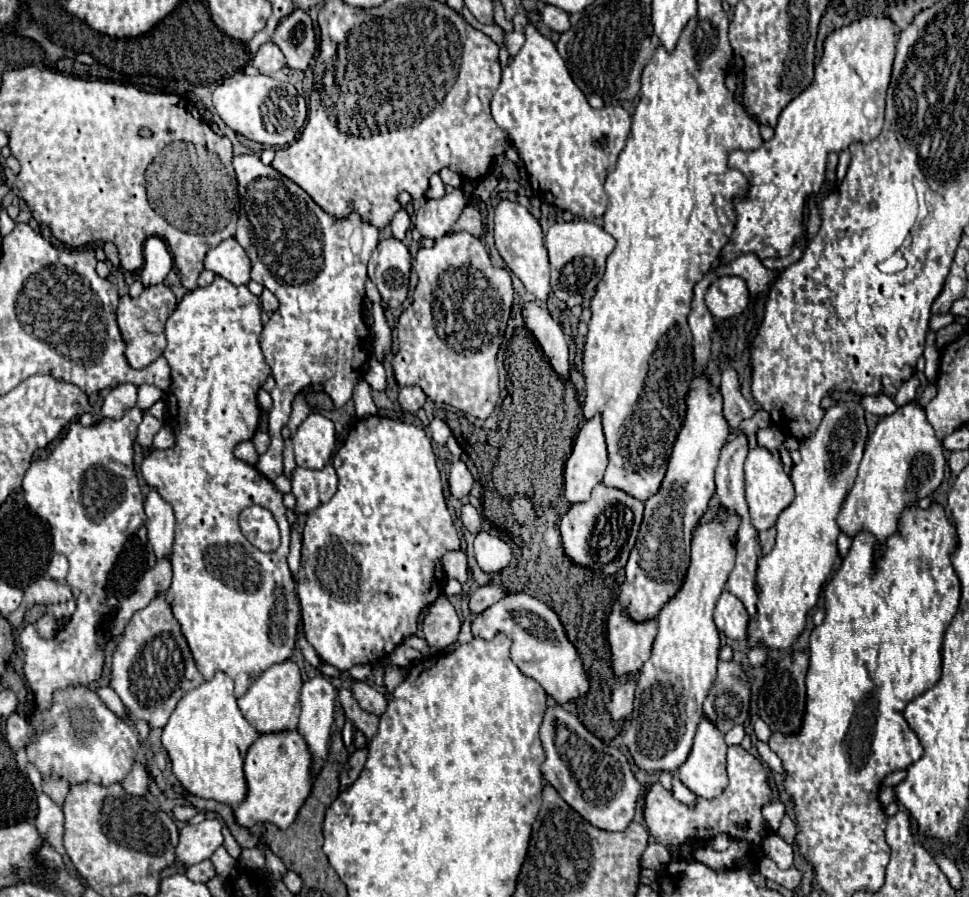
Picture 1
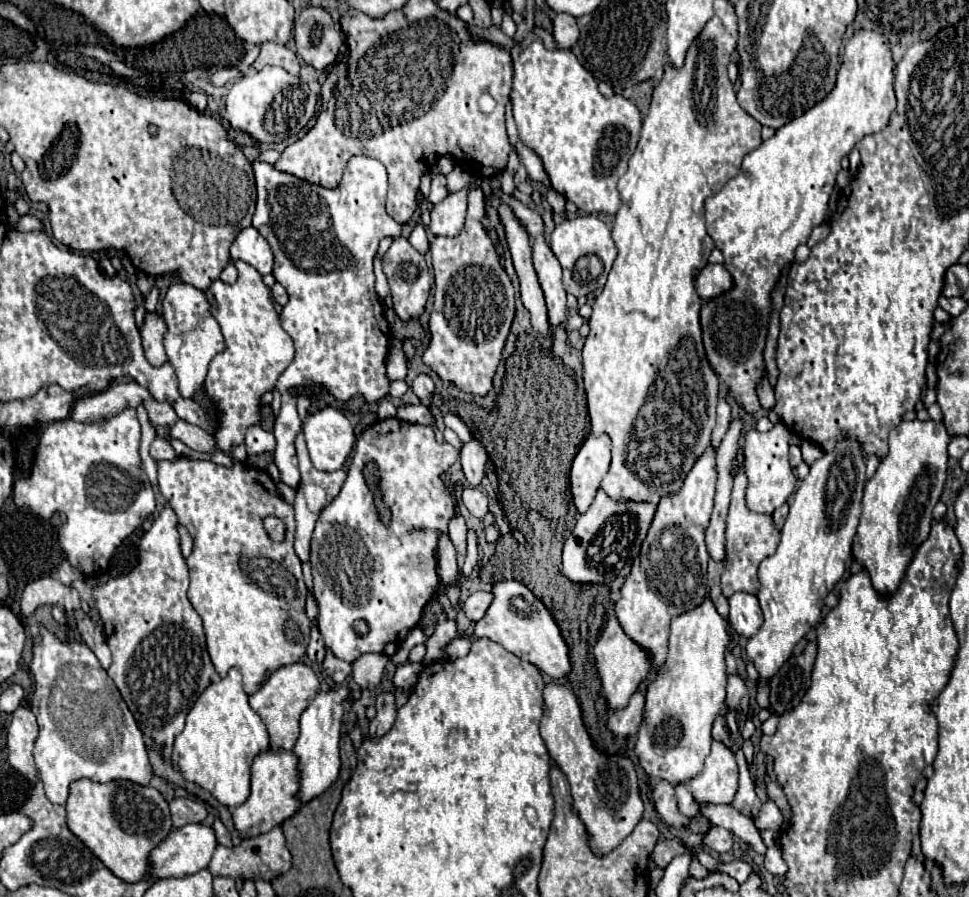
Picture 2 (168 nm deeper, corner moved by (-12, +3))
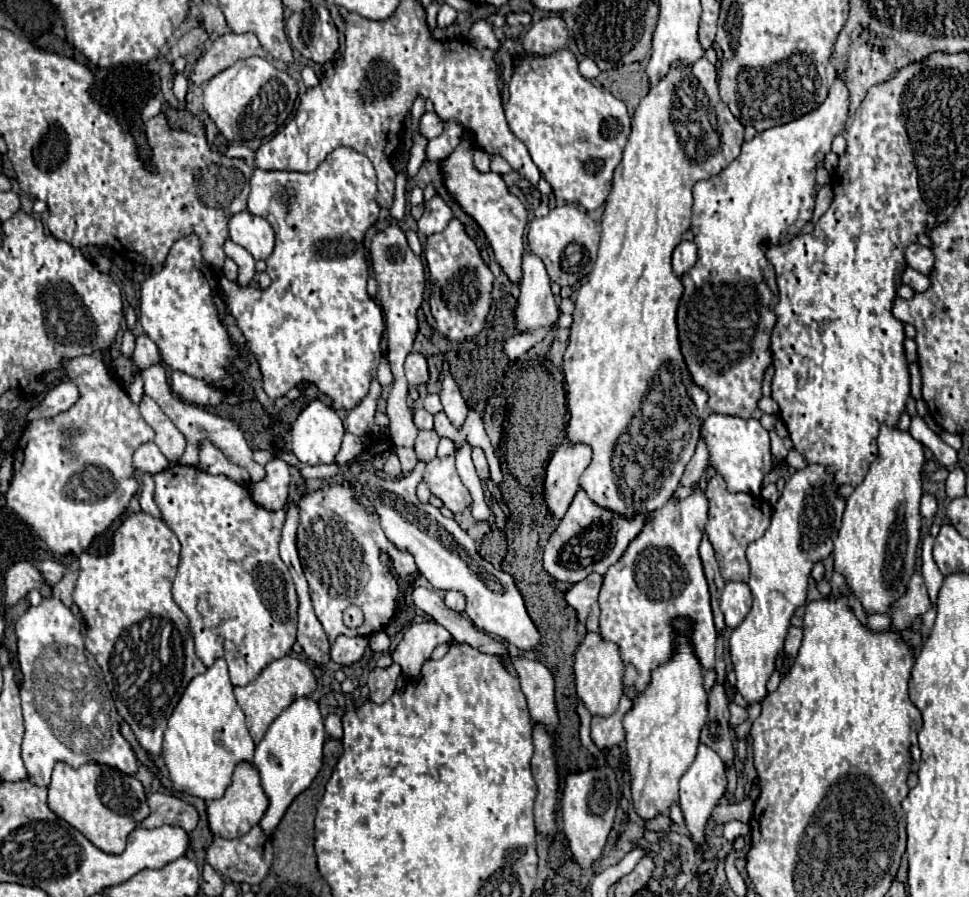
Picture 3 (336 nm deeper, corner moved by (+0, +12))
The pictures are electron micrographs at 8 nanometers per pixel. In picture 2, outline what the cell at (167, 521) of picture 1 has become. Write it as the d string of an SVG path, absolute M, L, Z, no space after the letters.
M166 505L164 511L154 519L152 527L140 539L138 565L127 575L98 577L98 585L92 589L94 607L104 623L106 643L112 651L112 665L108 675L114 679L118 691L122 693L128 709L132 711L140 731L150 737L156 745L172 745L174 737L184 729L184 719L200 693L220 679L214 665L206 653L206 639L202 629L202 619L188 601L188 567L180 551L180 537L176 531L178 519L174 511Z

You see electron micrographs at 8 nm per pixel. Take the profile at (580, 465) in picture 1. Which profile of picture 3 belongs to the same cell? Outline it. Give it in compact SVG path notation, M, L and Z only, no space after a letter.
M566 440L546 468L546 504L556 520L560 520L578 492L578 480L588 468L592 458L592 448L586 444L574 444Z

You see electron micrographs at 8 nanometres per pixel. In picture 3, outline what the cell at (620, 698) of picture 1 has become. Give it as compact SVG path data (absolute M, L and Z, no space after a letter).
M622 696L618 710L612 716L592 716L592 742L598 748L610 748L614 744L620 744L624 740L624 728L622 718L632 708L632 700Z

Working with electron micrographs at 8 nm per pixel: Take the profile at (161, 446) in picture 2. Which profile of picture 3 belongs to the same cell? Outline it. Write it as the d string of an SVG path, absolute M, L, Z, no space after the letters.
M146 442L134 452L134 468L140 472L156 474L168 468L168 460L154 442Z

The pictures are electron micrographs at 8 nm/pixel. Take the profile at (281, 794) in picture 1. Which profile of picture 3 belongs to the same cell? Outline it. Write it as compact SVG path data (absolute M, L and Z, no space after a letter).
M240 762L234 770L232 776L232 786L226 790L224 798L220 800L212 800L208 804L208 822L210 822L210 830L214 836L224 836L224 838L240 838L244 836L254 824L258 824L262 820L262 816L268 810L268 796L262 790L260 784L260 772L256 770L254 764L250 762Z

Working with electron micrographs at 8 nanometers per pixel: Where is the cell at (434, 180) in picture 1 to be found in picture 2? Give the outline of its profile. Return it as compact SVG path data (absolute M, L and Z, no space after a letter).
M434 175L434 179L432 179L432 189L430 189L430 195L428 195L428 201L436 205L436 203L440 203L446 195L448 195L448 191L446 191L446 177L444 177L444 175Z

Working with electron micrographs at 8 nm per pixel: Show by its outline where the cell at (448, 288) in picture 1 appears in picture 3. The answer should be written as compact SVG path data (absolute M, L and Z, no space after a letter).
M452 218L448 228L440 234L428 236L424 256L430 270L430 310L436 328L452 342L472 340L482 332L486 316L490 312L494 274L484 264L480 250L466 234L458 218Z

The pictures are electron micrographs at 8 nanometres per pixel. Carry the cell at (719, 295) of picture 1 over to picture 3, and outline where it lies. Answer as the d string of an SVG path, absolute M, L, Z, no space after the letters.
M680 242L674 250L672 256L672 266L674 266L674 274L682 276L686 274L698 260L698 248L694 242Z

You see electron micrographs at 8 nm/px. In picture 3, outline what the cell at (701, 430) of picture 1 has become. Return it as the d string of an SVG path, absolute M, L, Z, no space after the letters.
M698 484L686 498L672 496L662 508L652 512L642 532L628 544L622 558L604 574L600 604L600 634L620 646L624 662L624 684L644 690L656 666L672 656L670 620L688 616L692 622L694 652L704 670L714 666L716 628L710 608L708 584L704 578L698 544L708 520L708 502Z

